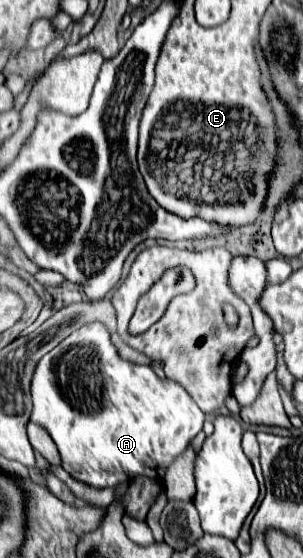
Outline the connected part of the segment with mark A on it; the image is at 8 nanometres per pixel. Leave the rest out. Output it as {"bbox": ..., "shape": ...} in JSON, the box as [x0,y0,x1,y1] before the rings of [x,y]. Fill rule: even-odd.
{"bbox":[31,322,205,488],"shape":[[[89,322],[75,330],[39,360],[31,382],[31,394],[31,420],[51,434],[59,448],[63,468],[73,478],[95,488],[117,486],[135,476],[163,480],[167,466],[185,452],[191,440],[203,430],[205,420],[199,406],[177,382],[159,380],[149,366],[121,360],[101,322]]]}

